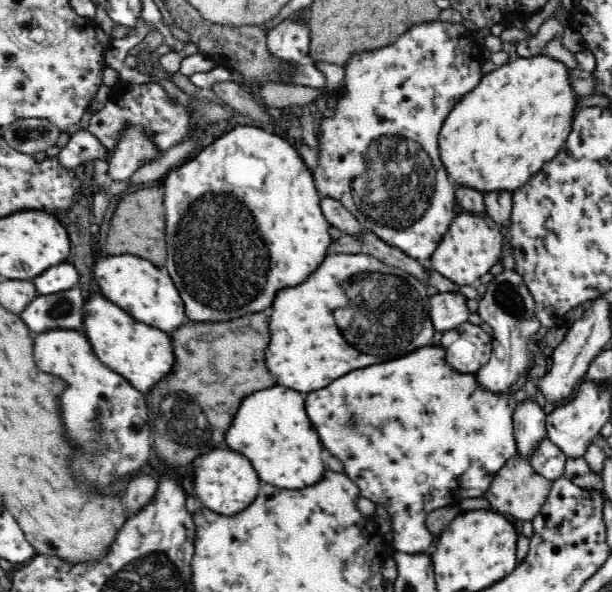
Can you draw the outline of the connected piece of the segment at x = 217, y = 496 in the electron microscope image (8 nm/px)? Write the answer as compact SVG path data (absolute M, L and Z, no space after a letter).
M215 449L213 453L207 453L203 457L201 465L197 465L197 471L193 468L193 486L197 497L205 508L219 515L231 517L241 513L241 510L247 509L255 501L261 487L261 481L253 465L239 453L233 453L231 449Z

